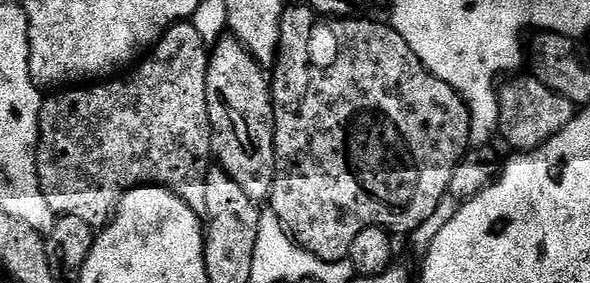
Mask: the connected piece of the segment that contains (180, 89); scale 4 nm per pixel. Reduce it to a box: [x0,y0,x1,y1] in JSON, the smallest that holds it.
[36,20,214,227]

